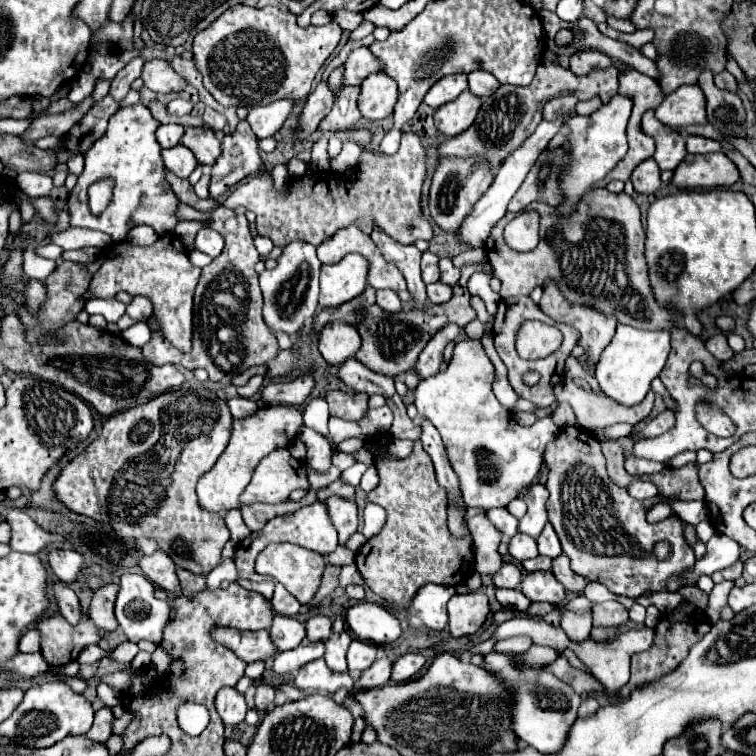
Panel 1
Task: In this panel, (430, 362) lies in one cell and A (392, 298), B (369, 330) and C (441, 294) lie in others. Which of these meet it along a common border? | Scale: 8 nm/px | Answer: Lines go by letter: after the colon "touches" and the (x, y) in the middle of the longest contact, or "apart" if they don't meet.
A: apart
B: touches (433, 336)
C: apart

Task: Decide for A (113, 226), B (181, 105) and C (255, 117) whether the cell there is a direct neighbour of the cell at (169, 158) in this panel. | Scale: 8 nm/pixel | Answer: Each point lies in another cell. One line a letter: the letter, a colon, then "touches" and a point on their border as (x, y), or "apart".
A: touches (162, 160)
B: apart
C: apart

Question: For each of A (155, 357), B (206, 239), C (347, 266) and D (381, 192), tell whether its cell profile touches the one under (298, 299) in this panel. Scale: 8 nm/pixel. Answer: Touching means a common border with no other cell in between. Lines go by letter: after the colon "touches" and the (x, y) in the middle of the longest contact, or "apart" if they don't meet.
A: touches (262, 307)
B: apart
C: touches (318, 287)
D: touches (301, 241)

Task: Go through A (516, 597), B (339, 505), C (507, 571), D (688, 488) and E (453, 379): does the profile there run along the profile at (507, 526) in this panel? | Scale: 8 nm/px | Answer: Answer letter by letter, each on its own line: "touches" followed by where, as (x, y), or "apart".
A: apart
B: apart
C: apart
D: apart
E: touches (495, 507)

